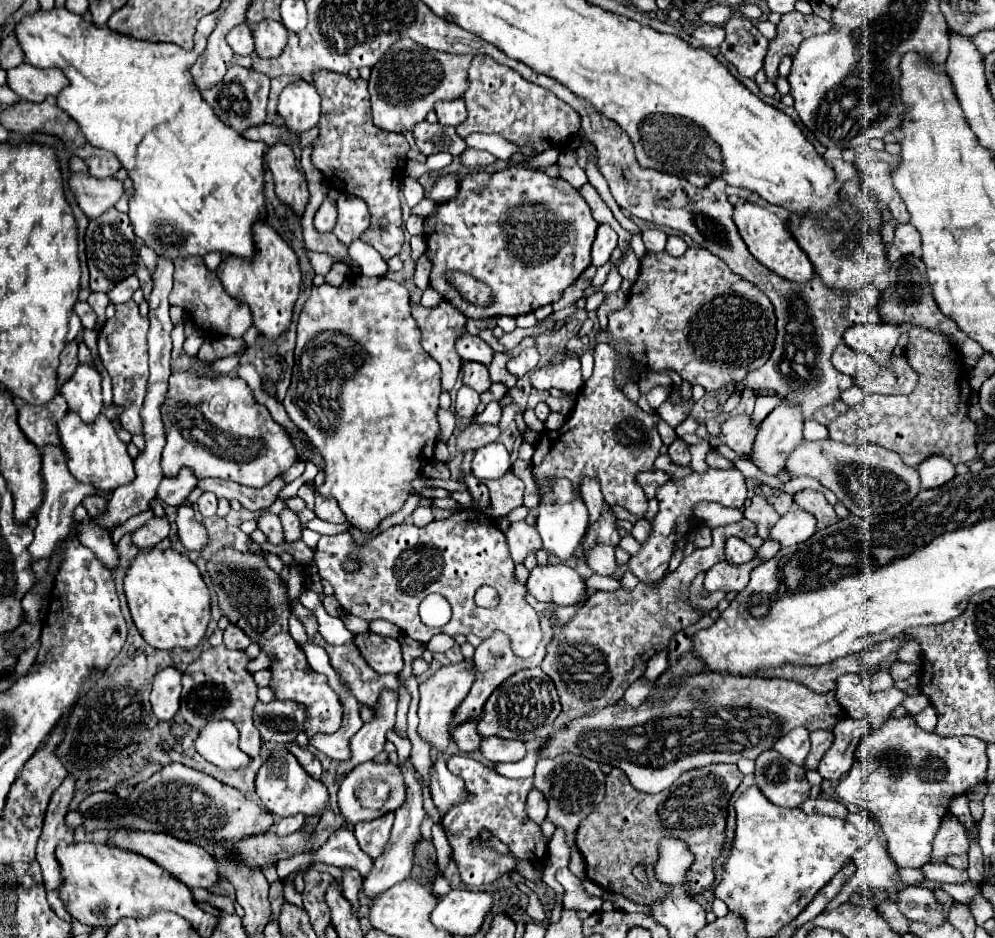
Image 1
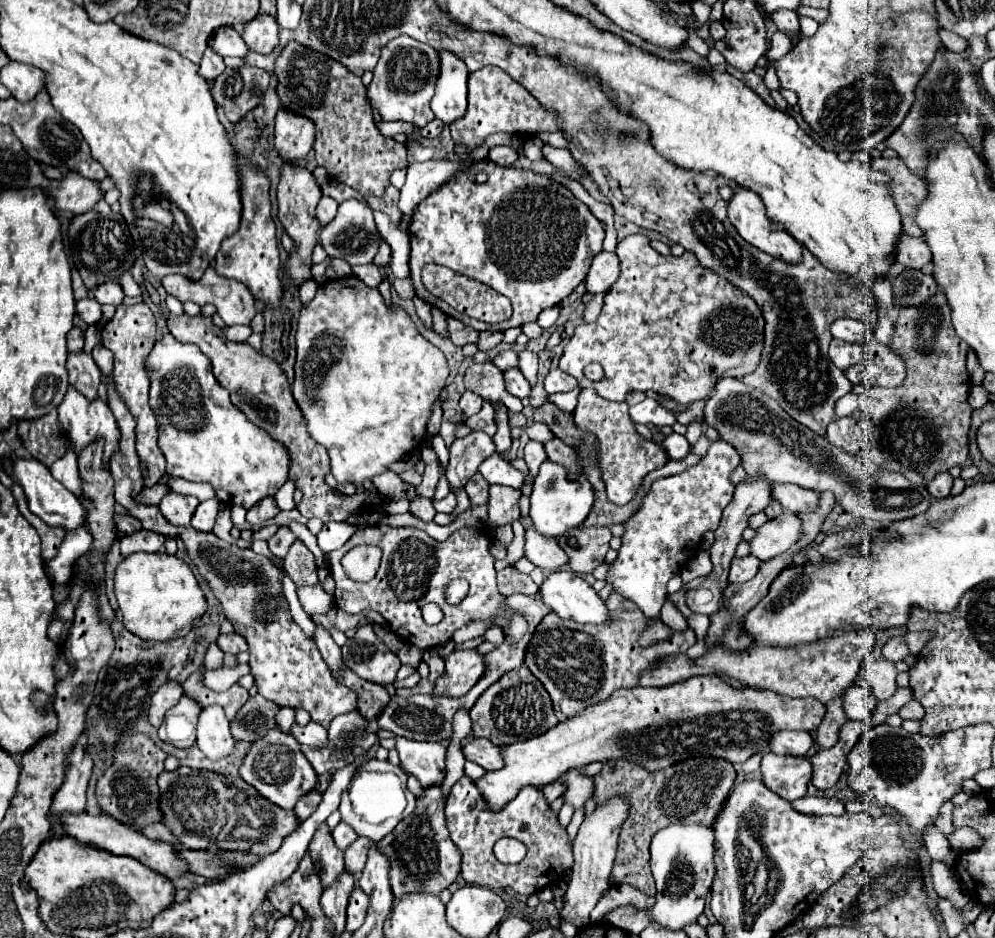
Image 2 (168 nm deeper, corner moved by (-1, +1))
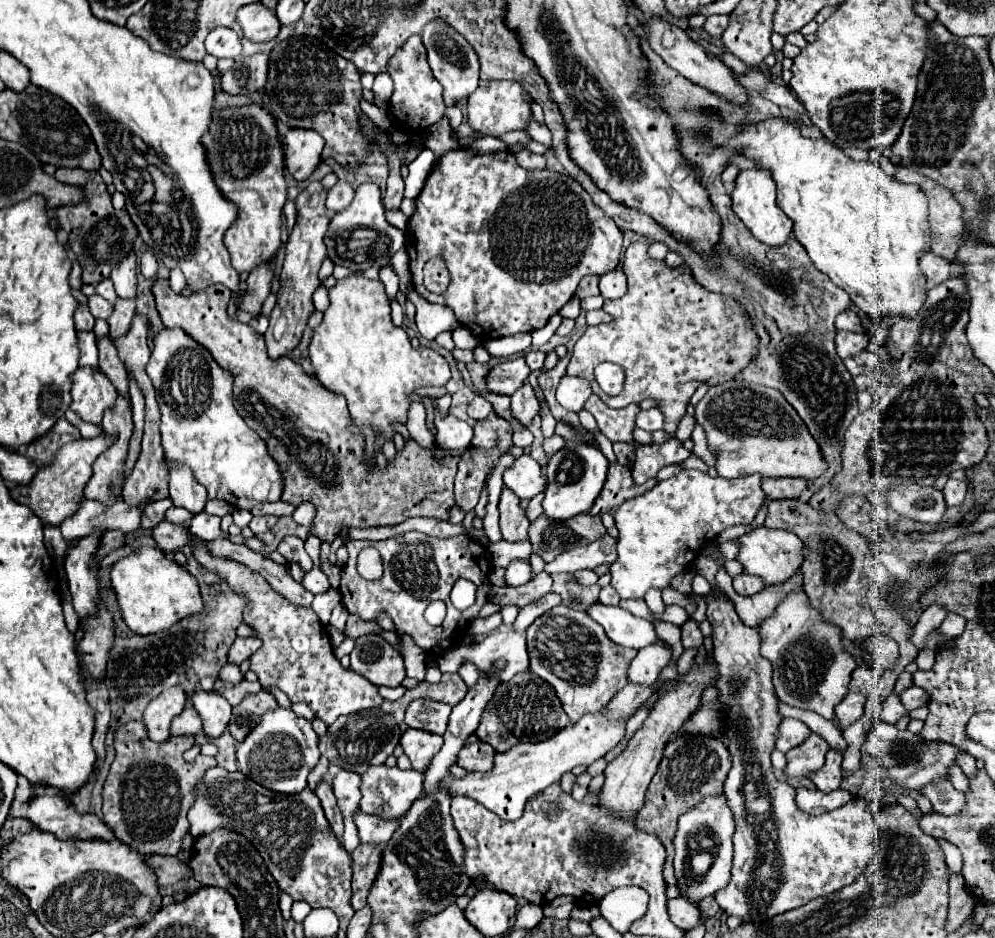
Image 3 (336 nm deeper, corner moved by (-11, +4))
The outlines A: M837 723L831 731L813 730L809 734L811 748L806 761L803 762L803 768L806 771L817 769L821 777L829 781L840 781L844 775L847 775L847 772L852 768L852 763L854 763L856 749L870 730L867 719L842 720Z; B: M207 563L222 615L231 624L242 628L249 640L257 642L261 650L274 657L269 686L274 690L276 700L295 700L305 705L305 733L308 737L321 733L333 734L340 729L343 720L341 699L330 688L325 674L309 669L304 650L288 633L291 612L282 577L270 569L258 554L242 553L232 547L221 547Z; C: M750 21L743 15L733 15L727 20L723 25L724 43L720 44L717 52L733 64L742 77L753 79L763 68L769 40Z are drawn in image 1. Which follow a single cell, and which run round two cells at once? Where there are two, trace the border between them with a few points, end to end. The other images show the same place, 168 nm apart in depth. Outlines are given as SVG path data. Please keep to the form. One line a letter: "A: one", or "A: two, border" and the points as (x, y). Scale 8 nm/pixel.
A: two, border (831, 730), (832, 741), (829, 748), (819, 759), (817, 768)
B: one
C: one

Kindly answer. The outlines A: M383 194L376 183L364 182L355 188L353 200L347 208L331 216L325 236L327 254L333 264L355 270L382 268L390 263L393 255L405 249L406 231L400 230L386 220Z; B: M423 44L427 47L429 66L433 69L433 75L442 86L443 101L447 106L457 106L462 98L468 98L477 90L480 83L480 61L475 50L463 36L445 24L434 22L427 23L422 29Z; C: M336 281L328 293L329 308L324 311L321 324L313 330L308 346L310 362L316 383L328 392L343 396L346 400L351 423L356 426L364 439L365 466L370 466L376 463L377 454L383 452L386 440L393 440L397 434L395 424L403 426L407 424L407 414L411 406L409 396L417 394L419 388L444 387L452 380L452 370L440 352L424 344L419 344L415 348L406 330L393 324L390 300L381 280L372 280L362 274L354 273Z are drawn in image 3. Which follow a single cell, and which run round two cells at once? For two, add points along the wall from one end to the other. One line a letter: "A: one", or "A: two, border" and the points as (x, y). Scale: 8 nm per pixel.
A: one
B: one
C: one

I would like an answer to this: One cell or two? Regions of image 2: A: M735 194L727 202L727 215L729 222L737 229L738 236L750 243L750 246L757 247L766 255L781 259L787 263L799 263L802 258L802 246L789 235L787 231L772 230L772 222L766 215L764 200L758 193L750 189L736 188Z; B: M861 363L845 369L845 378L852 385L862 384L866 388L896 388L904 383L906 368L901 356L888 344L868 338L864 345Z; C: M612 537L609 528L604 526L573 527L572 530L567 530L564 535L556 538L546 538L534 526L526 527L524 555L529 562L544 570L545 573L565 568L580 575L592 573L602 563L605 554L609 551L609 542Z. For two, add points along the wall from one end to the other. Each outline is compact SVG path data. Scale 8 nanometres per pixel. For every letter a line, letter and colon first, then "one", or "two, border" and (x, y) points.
A: one
B: one
C: two, border (556, 538), (556, 542), (568, 556), (567, 567)

